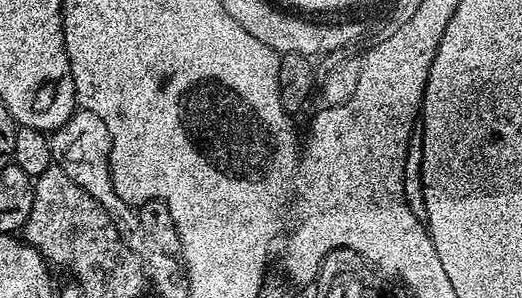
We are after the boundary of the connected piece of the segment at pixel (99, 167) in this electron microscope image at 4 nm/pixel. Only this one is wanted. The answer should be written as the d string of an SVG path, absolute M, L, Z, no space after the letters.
M81 109L75 110L73 117L64 125L60 125L60 129L49 132L48 138L53 162L60 169L64 169L64 173L68 173L68 177L72 177L72 181L76 181L80 189L84 189L84 193L88 193L96 202L114 209L118 219L123 221L134 212L135 208L125 203L120 193L116 193L116 185L112 181L110 172L108 125L104 125L104 121L96 117L96 113Z

